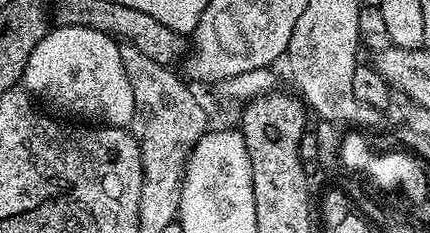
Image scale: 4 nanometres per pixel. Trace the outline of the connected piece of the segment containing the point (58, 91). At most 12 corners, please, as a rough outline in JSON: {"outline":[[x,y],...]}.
{"outline":[[55,26],[21,86],[59,116],[129,128],[117,38]]}

